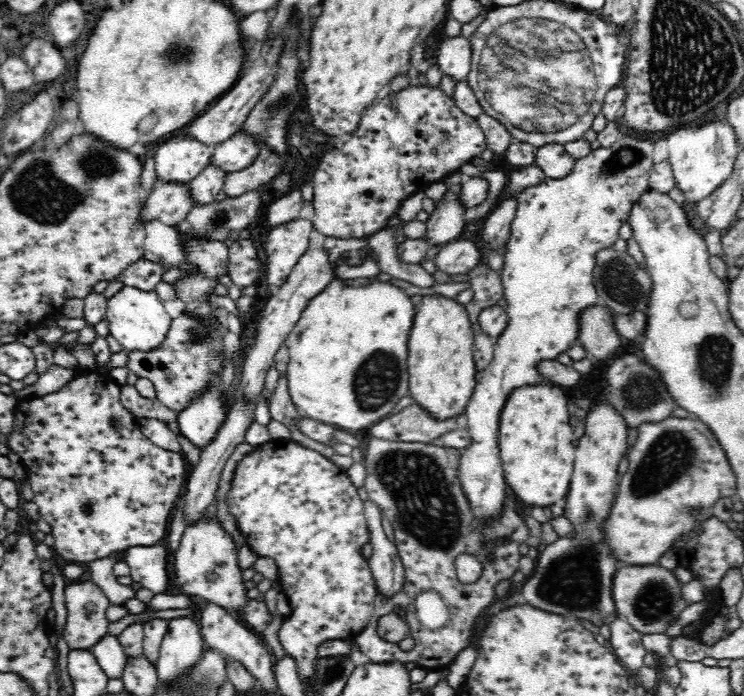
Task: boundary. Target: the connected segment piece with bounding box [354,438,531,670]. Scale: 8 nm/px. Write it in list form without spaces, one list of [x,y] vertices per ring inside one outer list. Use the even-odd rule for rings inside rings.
[[[379,438],[370,439],[368,442],[366,456],[362,461],[366,467],[365,490],[368,493],[369,500],[374,502],[382,514],[390,521],[392,534],[394,534],[392,538],[394,538],[395,546],[405,570],[402,590],[396,592],[393,596],[384,596],[380,593],[376,596],[372,620],[354,640],[357,643],[358,650],[374,663],[404,662],[407,664],[413,662],[426,670],[443,670],[454,665],[458,655],[464,652],[468,644],[470,644],[470,638],[472,638],[470,630],[472,630],[476,618],[497,597],[495,590],[497,583],[510,578],[518,569],[519,560],[523,556],[520,553],[520,545],[530,537],[530,528],[526,526],[525,520],[520,518],[520,514],[516,512],[510,499],[503,502],[500,514],[494,515],[494,518],[485,516],[483,519],[479,519],[472,505],[470,505],[470,499],[468,499],[462,483],[460,483],[460,473],[458,473],[460,460],[462,460],[462,451],[460,449],[445,447],[441,443],[388,442]],[[504,536],[510,536],[512,543],[503,547],[498,553],[500,556],[496,558],[494,566],[488,567],[486,554],[481,548],[481,542],[488,539],[498,540],[498,538],[504,538]],[[460,555],[468,555],[480,561],[484,572],[479,581],[470,585],[464,585],[458,581],[455,562]],[[429,590],[438,594],[449,612],[448,622],[443,627],[434,630],[422,625],[422,622],[416,617],[414,608],[417,596]],[[398,605],[402,605],[406,609],[405,621],[409,625],[410,633],[415,642],[413,650],[404,651],[400,649],[399,644],[391,643],[382,638],[376,631],[378,619],[384,614],[393,612],[394,607]]]

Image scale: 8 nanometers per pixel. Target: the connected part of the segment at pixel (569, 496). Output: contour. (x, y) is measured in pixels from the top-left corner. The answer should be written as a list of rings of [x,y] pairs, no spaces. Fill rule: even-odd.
[[[605,400],[593,402],[587,414],[586,422],[579,432],[579,442],[576,445],[574,468],[569,482],[568,492],[564,498],[564,518],[572,525],[574,532],[570,536],[560,536],[556,542],[550,542],[535,559],[532,573],[516,588],[522,593],[526,602],[540,608],[580,620],[588,620],[599,627],[610,626],[620,617],[613,597],[613,585],[616,574],[620,570],[620,560],[605,536],[604,528],[613,514],[618,494],[619,478],[618,466],[630,450],[626,435],[628,427],[618,416],[618,413]]]

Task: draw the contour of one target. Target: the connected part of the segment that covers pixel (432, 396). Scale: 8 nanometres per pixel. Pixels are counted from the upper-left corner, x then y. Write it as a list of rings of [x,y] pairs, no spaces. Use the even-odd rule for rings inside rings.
[[[442,294],[422,295],[415,304],[409,336],[410,394],[438,419],[458,416],[464,412],[477,384],[473,359],[475,334],[467,308],[456,298]]]

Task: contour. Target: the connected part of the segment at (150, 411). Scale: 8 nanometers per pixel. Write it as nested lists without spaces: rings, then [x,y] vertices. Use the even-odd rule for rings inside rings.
[[[124,384],[120,386],[123,407],[131,412],[136,419],[151,418],[168,424],[177,420],[177,411],[170,409],[160,402],[158,397],[144,398],[134,388],[134,385]]]

